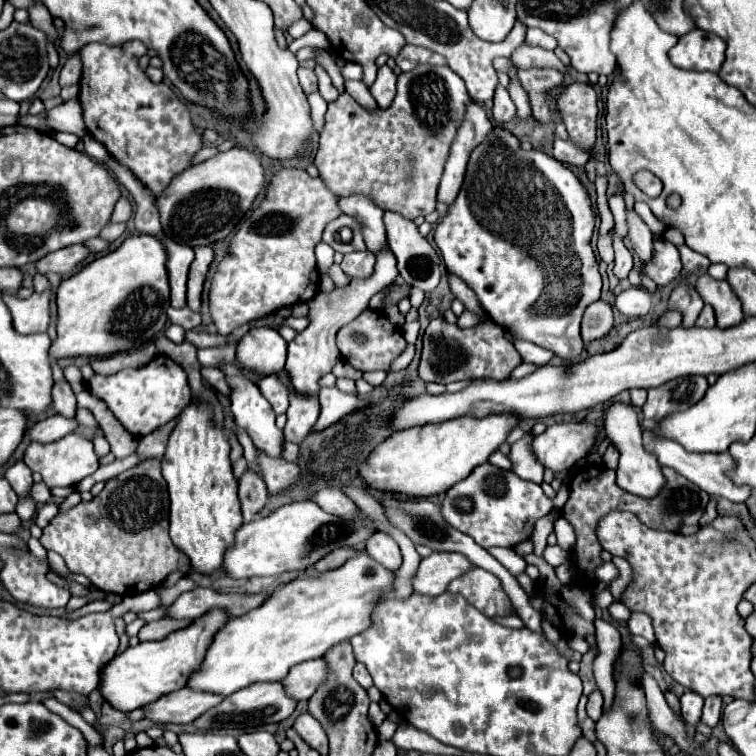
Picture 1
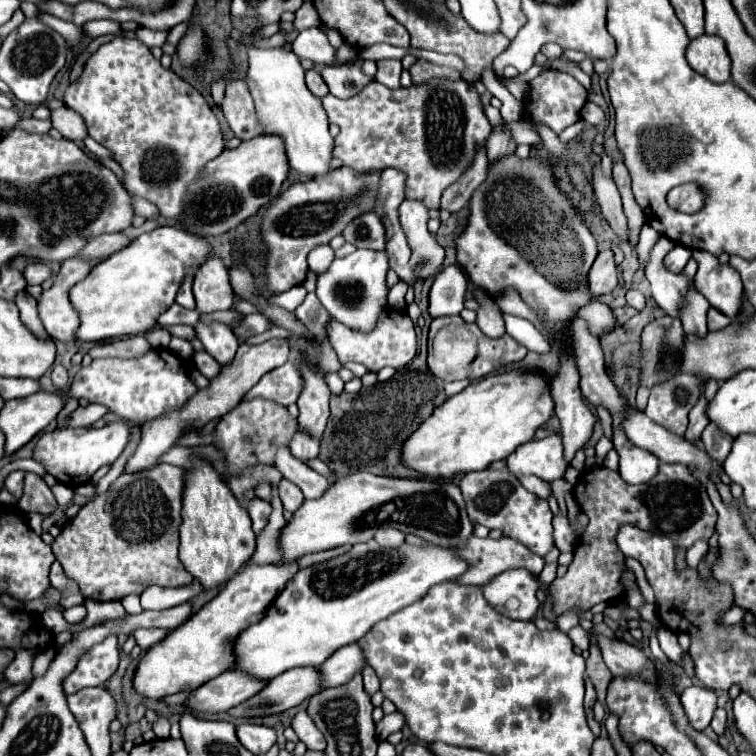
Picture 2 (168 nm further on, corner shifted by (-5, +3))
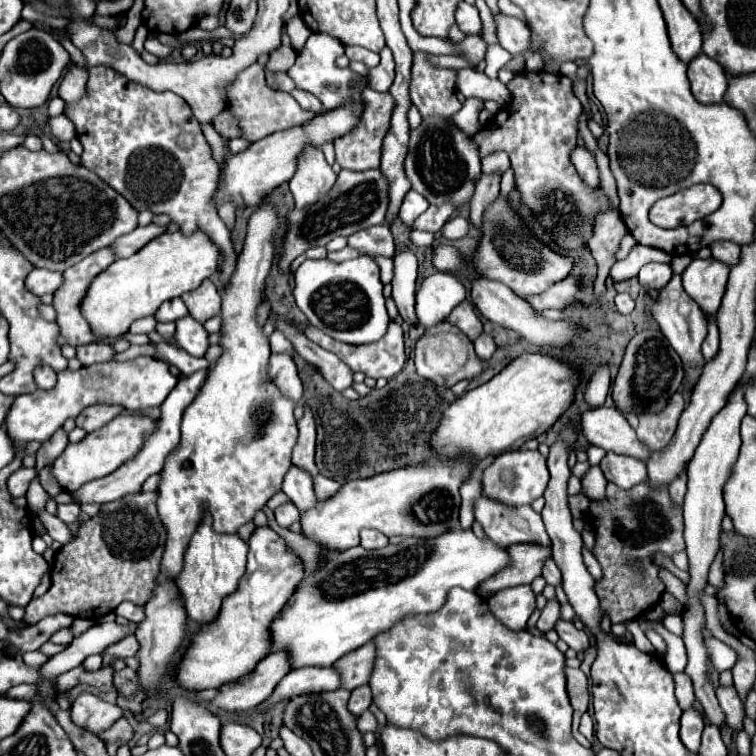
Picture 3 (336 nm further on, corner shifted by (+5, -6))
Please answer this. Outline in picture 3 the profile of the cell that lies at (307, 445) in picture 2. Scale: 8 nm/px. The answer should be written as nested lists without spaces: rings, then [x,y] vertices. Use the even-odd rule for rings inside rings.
[[[291,465],[289,473],[283,479],[283,493],[297,505],[297,509],[303,513],[305,509],[311,509],[317,505],[317,497],[313,493],[311,475],[305,473],[305,469],[297,469],[297,465]]]

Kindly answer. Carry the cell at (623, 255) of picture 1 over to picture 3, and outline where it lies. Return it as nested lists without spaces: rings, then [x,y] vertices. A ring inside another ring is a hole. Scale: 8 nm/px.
[[[577,147],[571,153],[571,161],[581,177],[581,181],[585,181],[585,185],[589,185],[591,189],[601,189],[601,181],[599,181],[599,169],[595,165],[595,159],[591,155],[589,149],[585,147]]]

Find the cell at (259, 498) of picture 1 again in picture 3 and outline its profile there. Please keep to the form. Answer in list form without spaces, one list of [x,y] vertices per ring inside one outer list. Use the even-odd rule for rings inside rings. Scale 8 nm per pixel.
[[[267,525],[255,527],[255,531],[249,537],[249,559],[247,559],[247,571],[239,579],[239,589],[235,589],[231,595],[223,599],[219,615],[211,621],[201,625],[201,629],[193,635],[191,645],[187,647],[183,659],[177,665],[175,679],[177,685],[187,689],[187,691],[203,691],[203,689],[217,689],[223,683],[237,681],[239,677],[247,675],[253,671],[253,667],[267,655],[269,651],[269,623],[271,619],[283,609],[295,587],[299,585],[301,577],[305,575],[301,561],[285,547],[283,539],[269,529]]]

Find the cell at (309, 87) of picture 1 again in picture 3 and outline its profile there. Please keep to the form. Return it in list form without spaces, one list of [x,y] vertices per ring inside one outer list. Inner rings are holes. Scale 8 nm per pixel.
[[[293,89],[291,95],[297,99],[297,103],[299,103],[303,109],[315,111],[315,113],[317,113],[317,111],[323,111],[323,105],[321,105],[321,101],[319,101],[315,95],[311,95],[311,93],[303,91],[303,89]]]

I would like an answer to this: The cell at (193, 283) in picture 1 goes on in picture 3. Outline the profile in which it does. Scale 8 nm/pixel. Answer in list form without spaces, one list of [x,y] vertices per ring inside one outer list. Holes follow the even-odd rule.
[[[205,279],[195,291],[185,293],[181,299],[189,309],[189,315],[199,323],[205,323],[221,313],[221,295],[209,279]]]

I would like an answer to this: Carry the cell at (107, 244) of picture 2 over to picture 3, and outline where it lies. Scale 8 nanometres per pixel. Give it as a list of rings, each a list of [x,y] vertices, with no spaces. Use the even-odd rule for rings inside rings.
[[[147,225],[147,227],[137,227],[133,233],[127,233],[125,237],[117,237],[117,243],[111,245],[111,249],[117,249],[117,259],[121,257],[131,257],[137,253],[145,243],[149,243],[153,237],[161,235],[165,227],[161,225]]]

